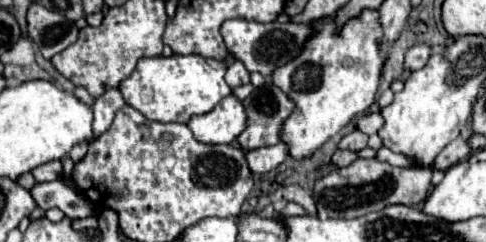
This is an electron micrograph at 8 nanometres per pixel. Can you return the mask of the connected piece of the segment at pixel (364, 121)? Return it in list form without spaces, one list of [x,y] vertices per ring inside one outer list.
[[[373,112],[373,114],[363,114],[357,118],[357,130],[365,132],[365,134],[375,134],[379,128],[383,126],[383,118],[379,112]]]

